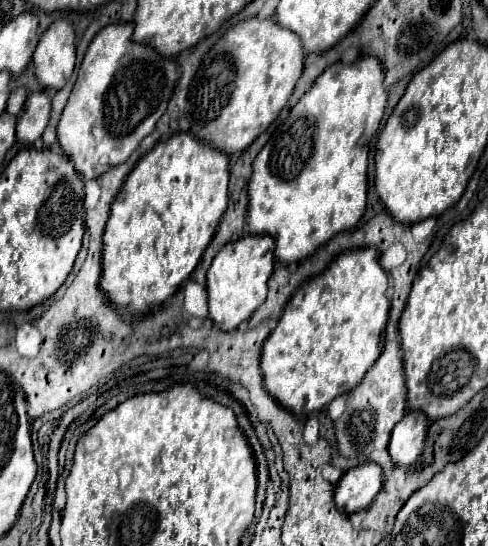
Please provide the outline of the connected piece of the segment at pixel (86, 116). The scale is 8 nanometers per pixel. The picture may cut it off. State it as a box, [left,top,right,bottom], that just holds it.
[57,23,179,179]

